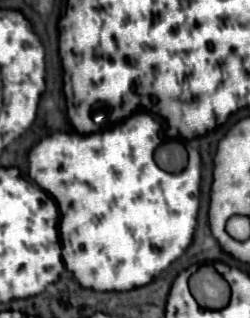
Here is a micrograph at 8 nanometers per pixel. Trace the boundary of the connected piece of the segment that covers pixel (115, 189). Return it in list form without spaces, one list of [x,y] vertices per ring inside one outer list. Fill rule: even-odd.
[[[132,114],[120,126],[98,134],[54,132],[42,138],[28,152],[28,176],[48,192],[62,212],[60,244],[64,266],[82,288],[98,292],[124,292],[146,286],[156,274],[166,270],[192,242],[198,216],[200,154],[190,150],[190,164],[180,174],[160,170],[152,158],[162,140],[162,124],[150,114]]]

